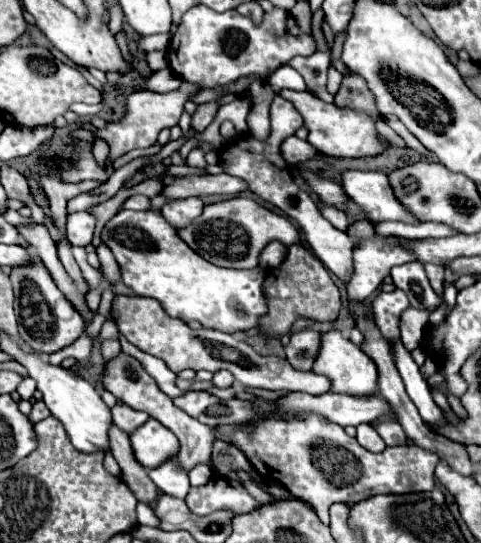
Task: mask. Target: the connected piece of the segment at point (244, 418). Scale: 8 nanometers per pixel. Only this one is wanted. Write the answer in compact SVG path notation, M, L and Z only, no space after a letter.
M188 391L172 401L190 417L206 425L252 423L256 427L252 437L236 433L232 439L226 437L224 441L234 443L264 479L278 481L288 487L292 495L310 501L320 521L326 525L328 507L336 501L352 505L376 493L418 493L434 489L434 469L438 457L418 449L416 445L386 447L382 453L370 453L354 437L348 437L340 425L334 425L324 417L306 415L288 421L270 419L266 415L272 411L272 403L262 399L256 403L240 399L222 401L208 391Z

